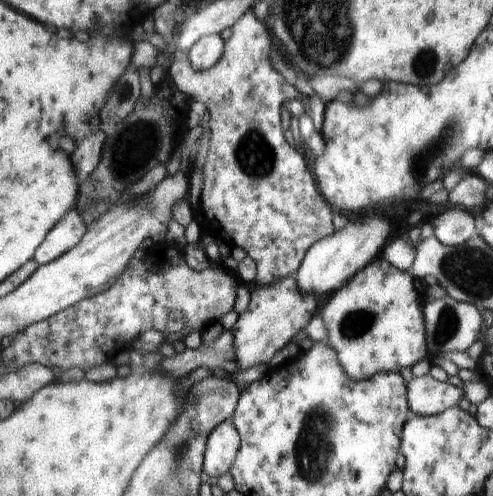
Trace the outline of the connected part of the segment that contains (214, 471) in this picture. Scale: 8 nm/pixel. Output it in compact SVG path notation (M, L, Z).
M230 419L218 424L208 436L203 457L203 473L206 479L217 479L229 473L234 463L241 439Z

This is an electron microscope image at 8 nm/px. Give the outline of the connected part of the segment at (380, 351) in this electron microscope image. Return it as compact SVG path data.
M376 258L328 298L320 313L328 331L326 344L336 352L337 362L349 380L364 381L380 373L400 373L429 357L423 316L423 308L427 303L426 290L419 293L414 288L415 278L411 271L402 272L383 258Z

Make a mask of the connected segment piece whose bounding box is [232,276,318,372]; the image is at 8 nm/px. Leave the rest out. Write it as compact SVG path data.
M286 276L268 286L258 285L258 288L250 294L248 308L239 314L238 321L232 328L235 361L239 363L238 372L258 363L269 364L274 355L307 326L316 308L318 308L316 296L300 291L295 276Z

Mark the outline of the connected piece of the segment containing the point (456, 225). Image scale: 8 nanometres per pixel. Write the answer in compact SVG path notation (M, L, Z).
M448 209L433 220L433 235L444 246L459 246L477 236L475 218L470 211Z

